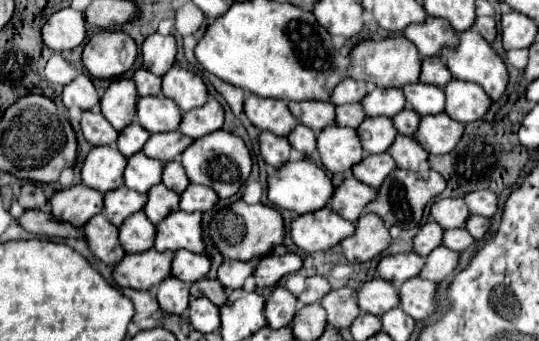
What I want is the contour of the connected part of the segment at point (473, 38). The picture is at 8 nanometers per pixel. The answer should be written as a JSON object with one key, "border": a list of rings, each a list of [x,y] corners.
{"border":[[[474,29],[470,31],[464,31],[460,33],[460,45],[454,47],[454,49],[444,49],[442,51],[442,59],[446,61],[448,69],[452,71],[454,79],[462,79],[462,81],[472,81],[472,83],[478,83],[484,87],[484,91],[494,99],[498,101],[506,87],[508,87],[508,69],[506,69],[506,63],[504,59],[492,49],[492,45],[482,39],[480,33],[476,33]]]}

